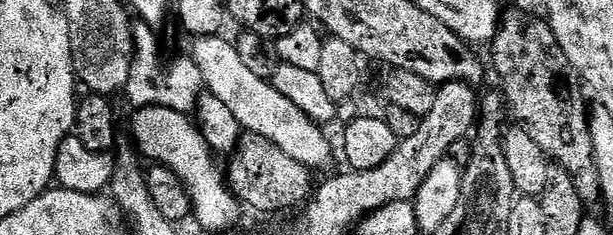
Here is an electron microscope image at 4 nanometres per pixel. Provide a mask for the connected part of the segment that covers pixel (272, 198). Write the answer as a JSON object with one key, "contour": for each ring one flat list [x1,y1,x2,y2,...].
{"contour":[[247,133,246,139,238,146,238,151,234,154,234,159,228,166,228,174,232,181,232,188,237,193,239,199,247,207,254,210,290,210,293,206,301,207,303,203,311,197,312,185,310,186,311,171,303,162,297,162,288,152,284,152,276,144,269,142,264,136]]}

